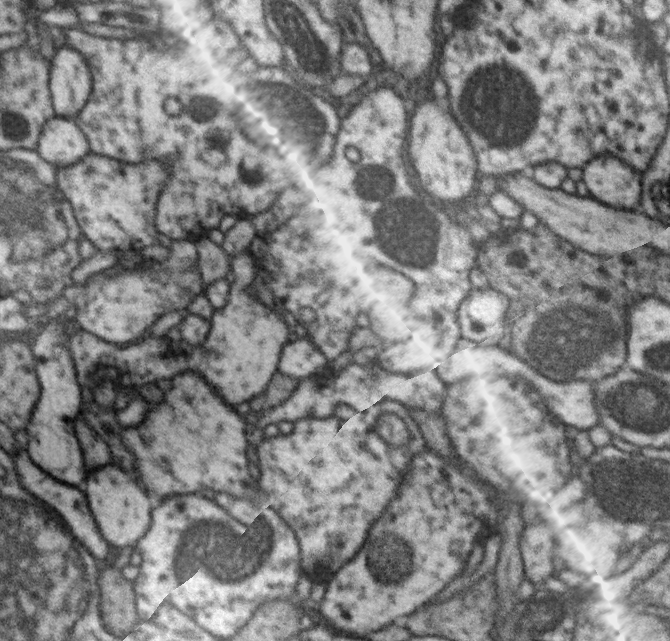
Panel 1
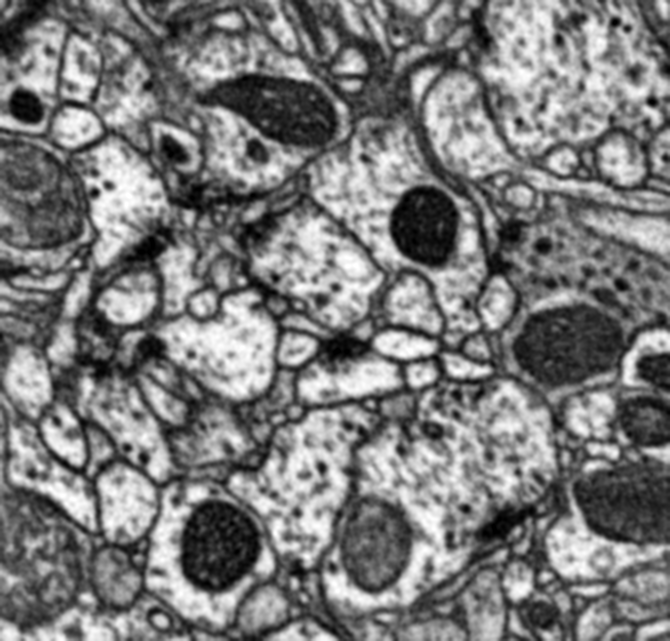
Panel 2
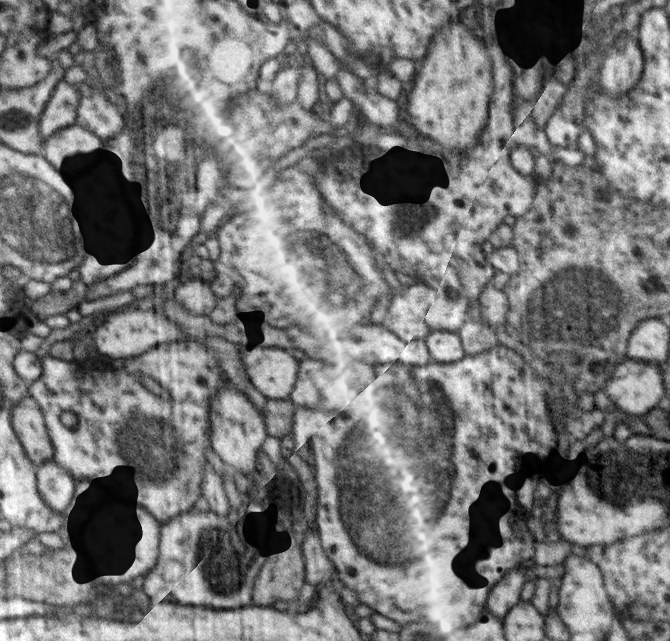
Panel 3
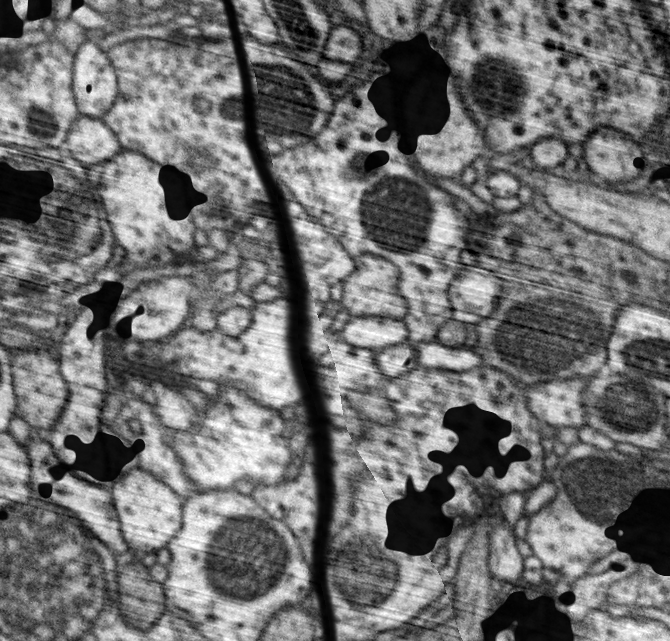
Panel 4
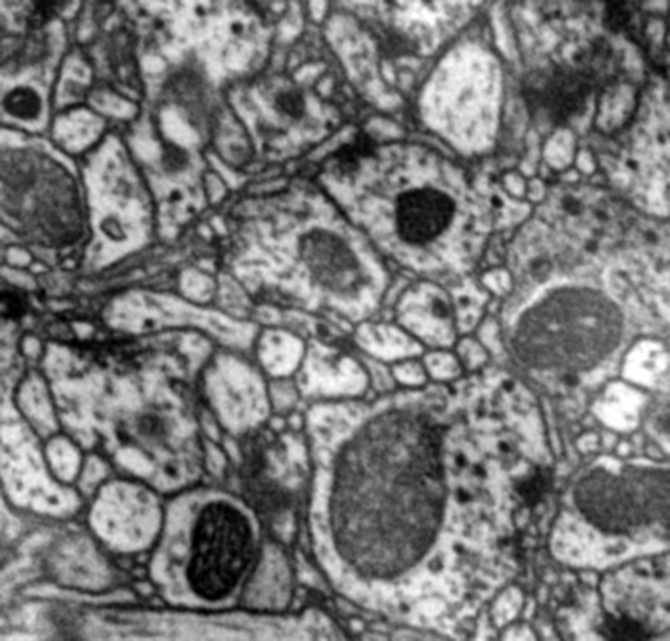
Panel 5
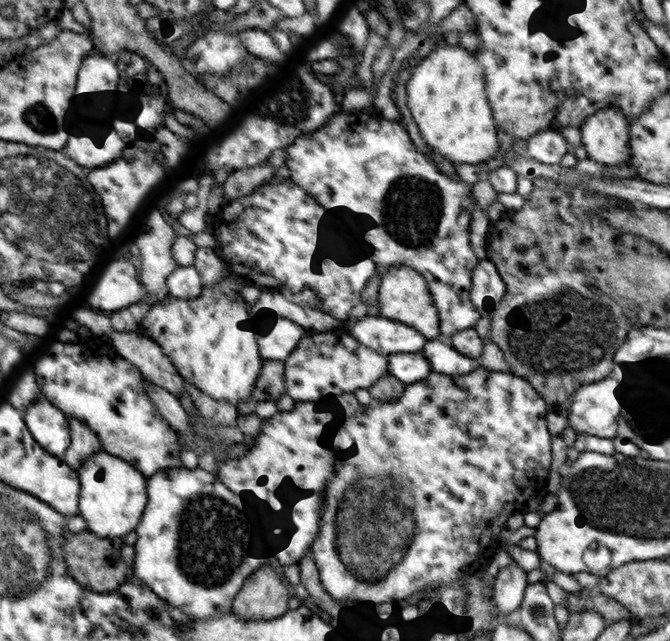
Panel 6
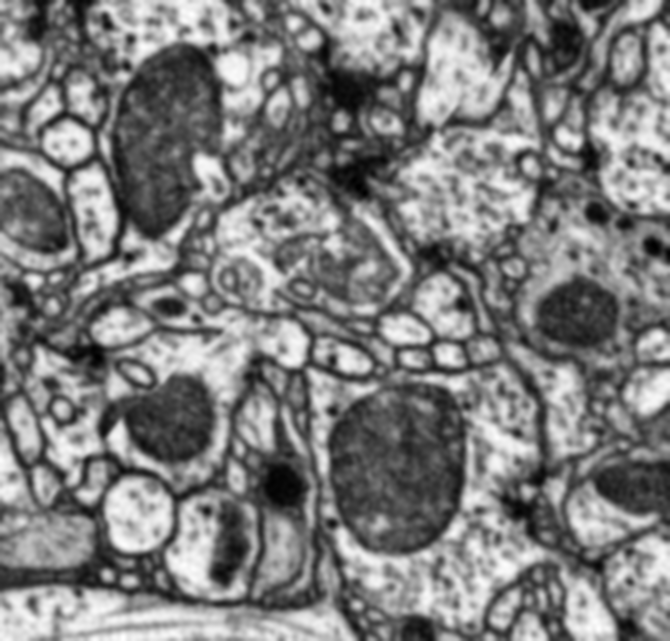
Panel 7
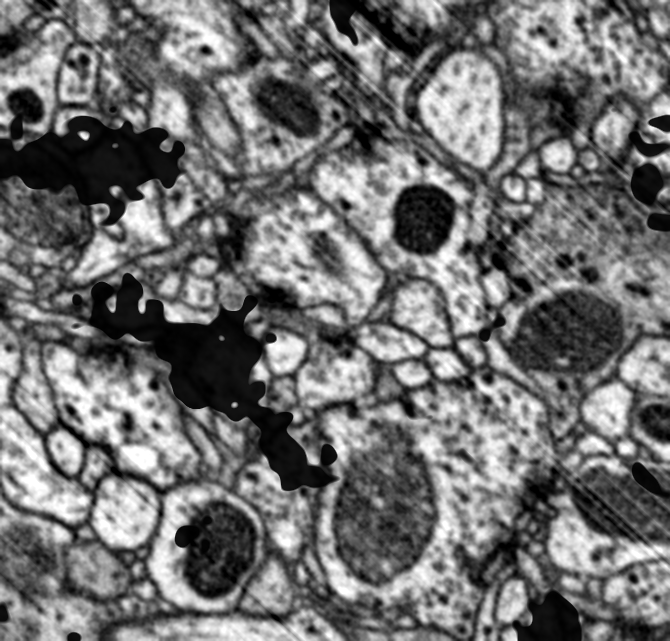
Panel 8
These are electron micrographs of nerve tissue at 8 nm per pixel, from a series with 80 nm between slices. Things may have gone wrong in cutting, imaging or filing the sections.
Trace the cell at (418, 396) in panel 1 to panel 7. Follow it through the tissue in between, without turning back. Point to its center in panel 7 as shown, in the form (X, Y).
(340, 357)

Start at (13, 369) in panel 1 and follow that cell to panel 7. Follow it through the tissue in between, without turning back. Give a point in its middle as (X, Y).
(23, 422)

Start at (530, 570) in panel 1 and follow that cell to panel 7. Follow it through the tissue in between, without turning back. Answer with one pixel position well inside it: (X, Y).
(502, 614)

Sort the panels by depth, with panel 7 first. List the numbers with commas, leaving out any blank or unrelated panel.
7, 3, 5, 8, 6, 2, 4, 1

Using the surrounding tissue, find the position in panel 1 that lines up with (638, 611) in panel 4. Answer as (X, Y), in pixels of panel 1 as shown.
(660, 611)

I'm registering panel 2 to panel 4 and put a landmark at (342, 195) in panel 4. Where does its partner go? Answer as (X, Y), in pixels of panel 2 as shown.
(371, 208)

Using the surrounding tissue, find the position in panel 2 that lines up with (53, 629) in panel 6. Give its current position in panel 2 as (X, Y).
(66, 640)

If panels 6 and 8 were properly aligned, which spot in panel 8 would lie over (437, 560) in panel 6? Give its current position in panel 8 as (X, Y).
(442, 565)

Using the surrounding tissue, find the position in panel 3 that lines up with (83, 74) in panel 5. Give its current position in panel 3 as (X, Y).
(78, 94)

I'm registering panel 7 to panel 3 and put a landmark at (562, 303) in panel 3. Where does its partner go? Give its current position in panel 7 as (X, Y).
(568, 312)

